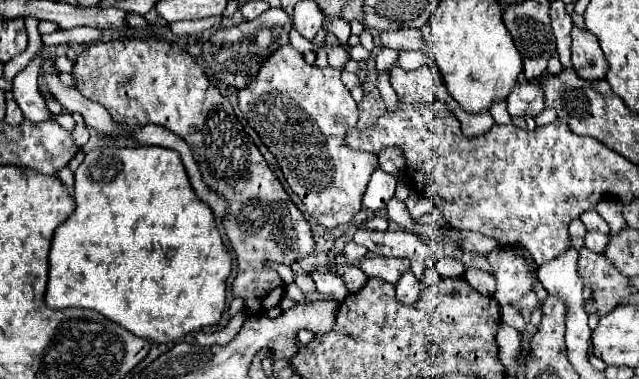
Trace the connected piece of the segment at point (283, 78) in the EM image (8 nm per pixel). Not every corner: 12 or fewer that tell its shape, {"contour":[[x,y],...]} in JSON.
{"contour":[[291,45],[239,91],[289,187],[327,229],[361,211],[377,155],[343,141],[341,71]]}

